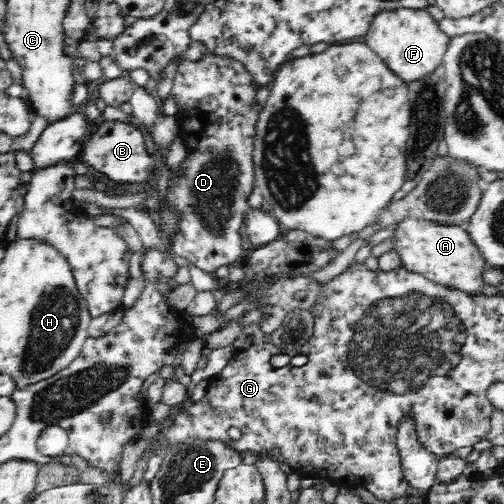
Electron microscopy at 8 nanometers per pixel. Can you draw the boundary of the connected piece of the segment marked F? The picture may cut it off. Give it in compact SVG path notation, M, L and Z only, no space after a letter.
M427 9L383 10L374 17L364 37L365 43L406 84L428 77L442 65L442 58L450 40Z

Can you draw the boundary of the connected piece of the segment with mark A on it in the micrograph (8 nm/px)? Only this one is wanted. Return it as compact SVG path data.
M405 217L397 224L393 237L394 250L400 256L404 269L468 294L481 292L485 284L483 272L487 266L469 238L468 231L462 230L459 225L448 226L424 218Z

